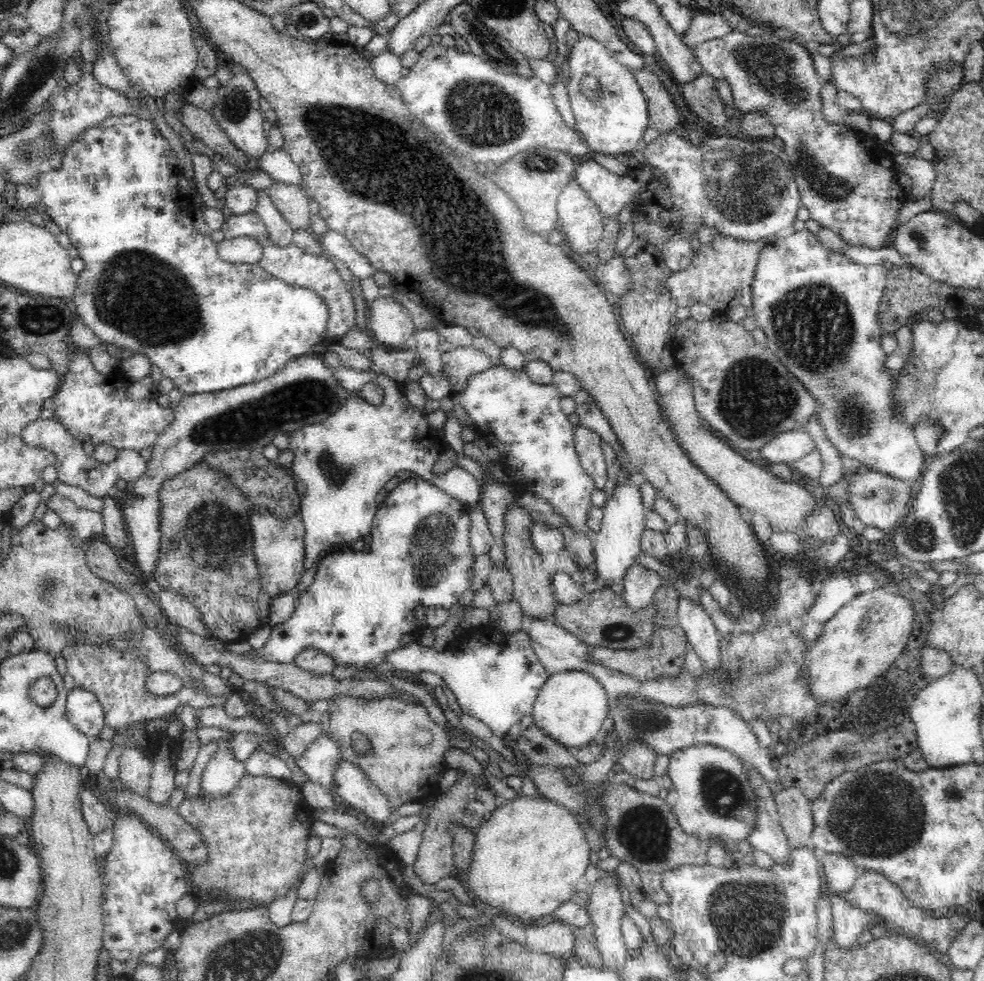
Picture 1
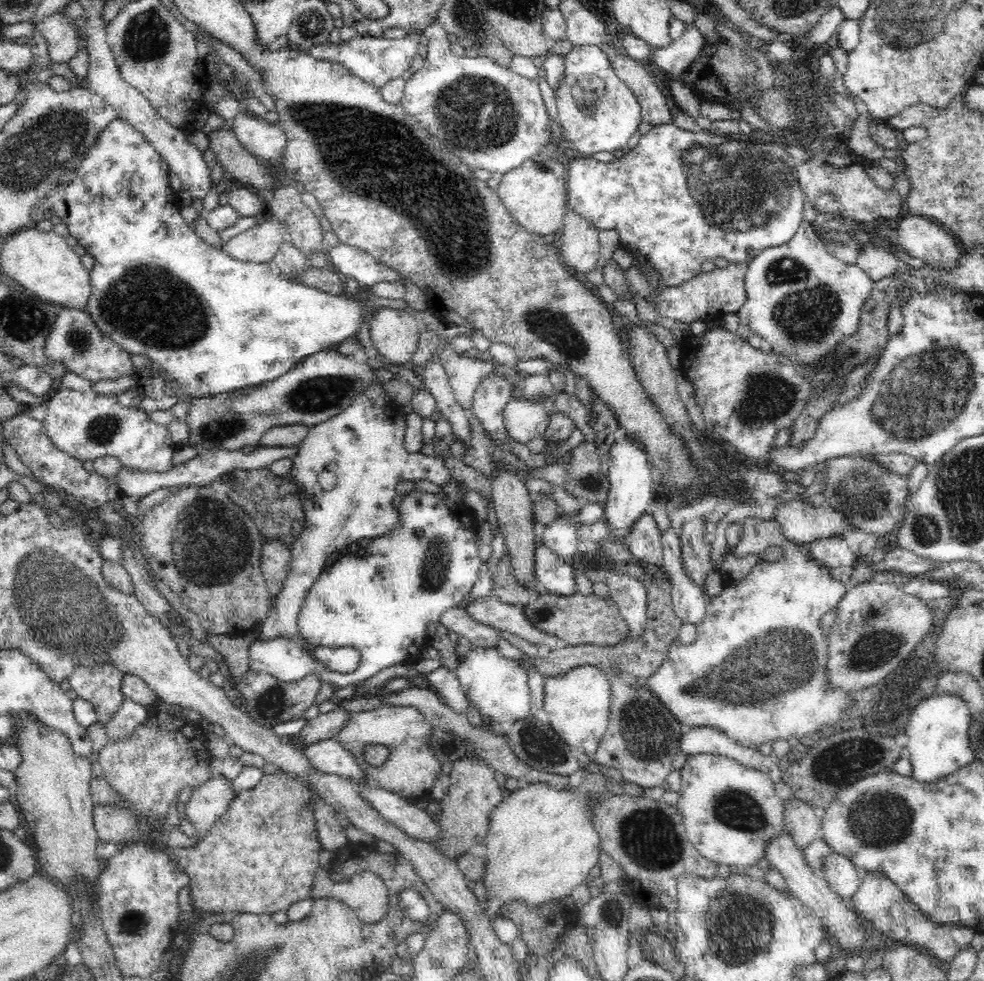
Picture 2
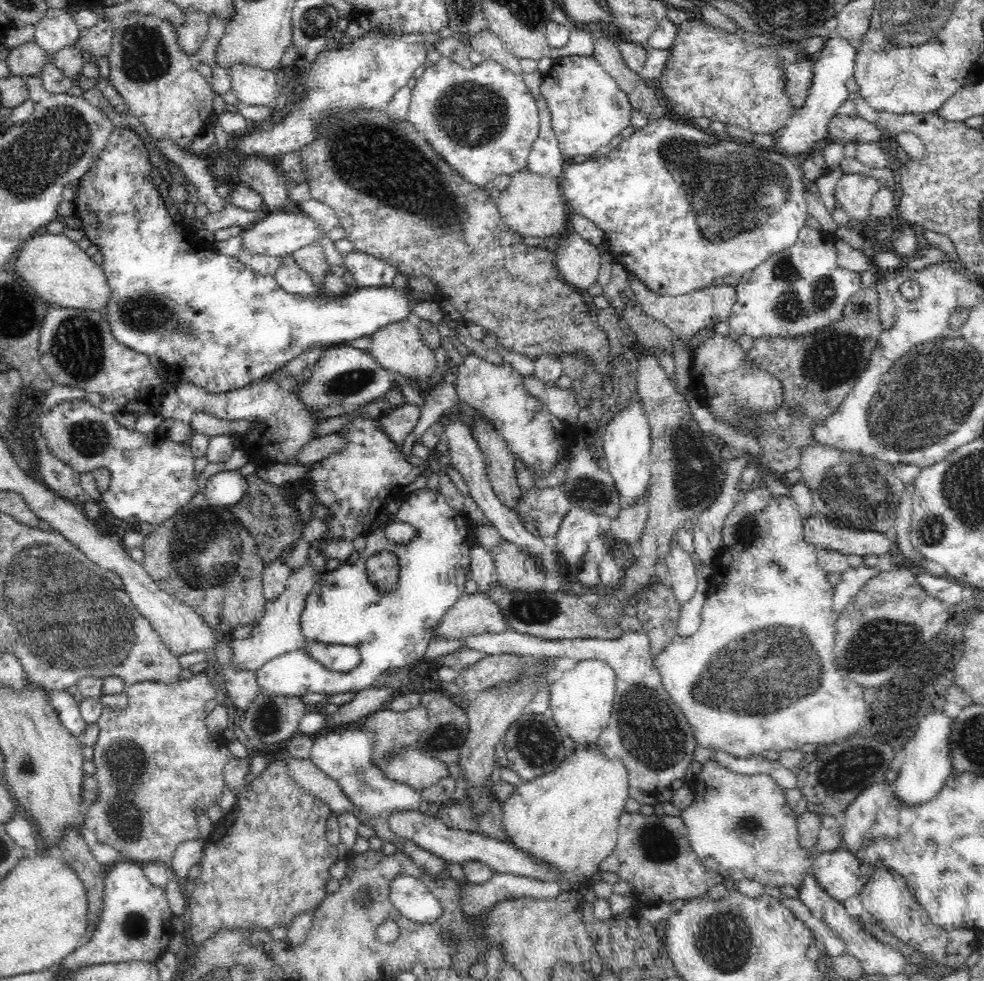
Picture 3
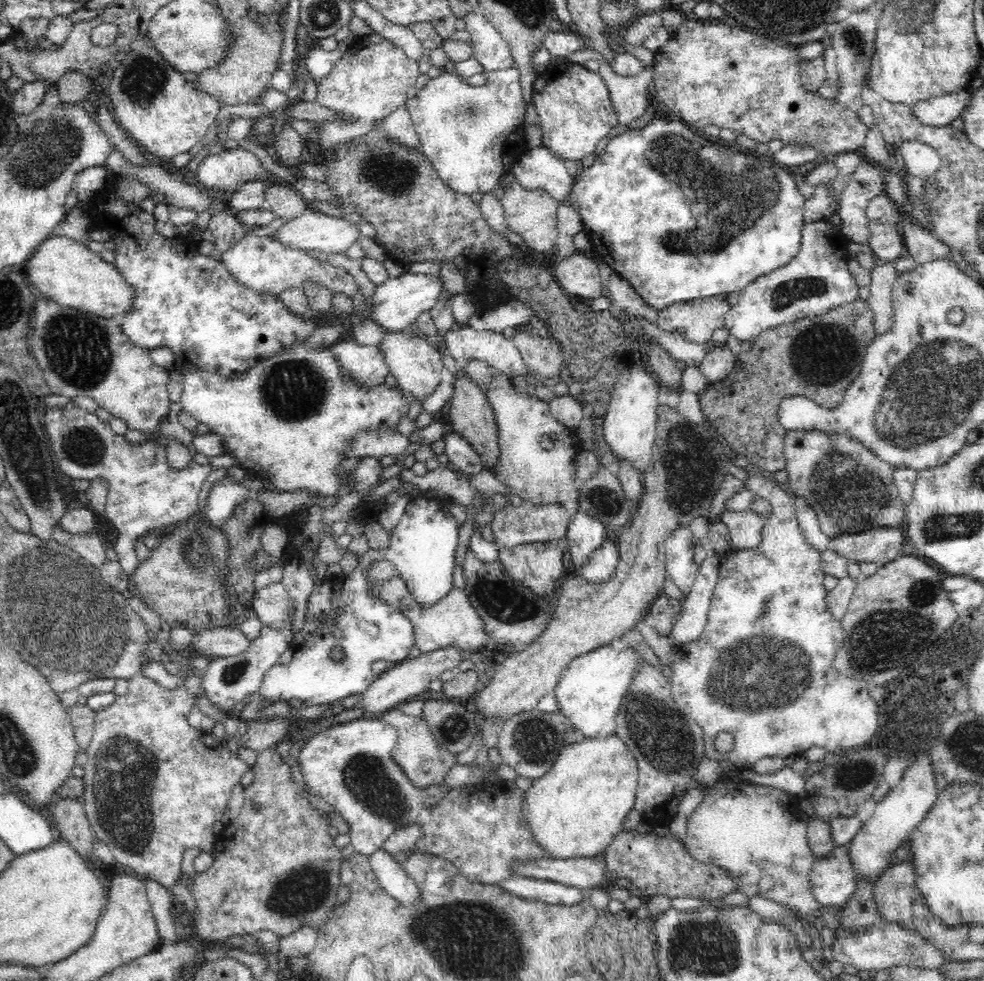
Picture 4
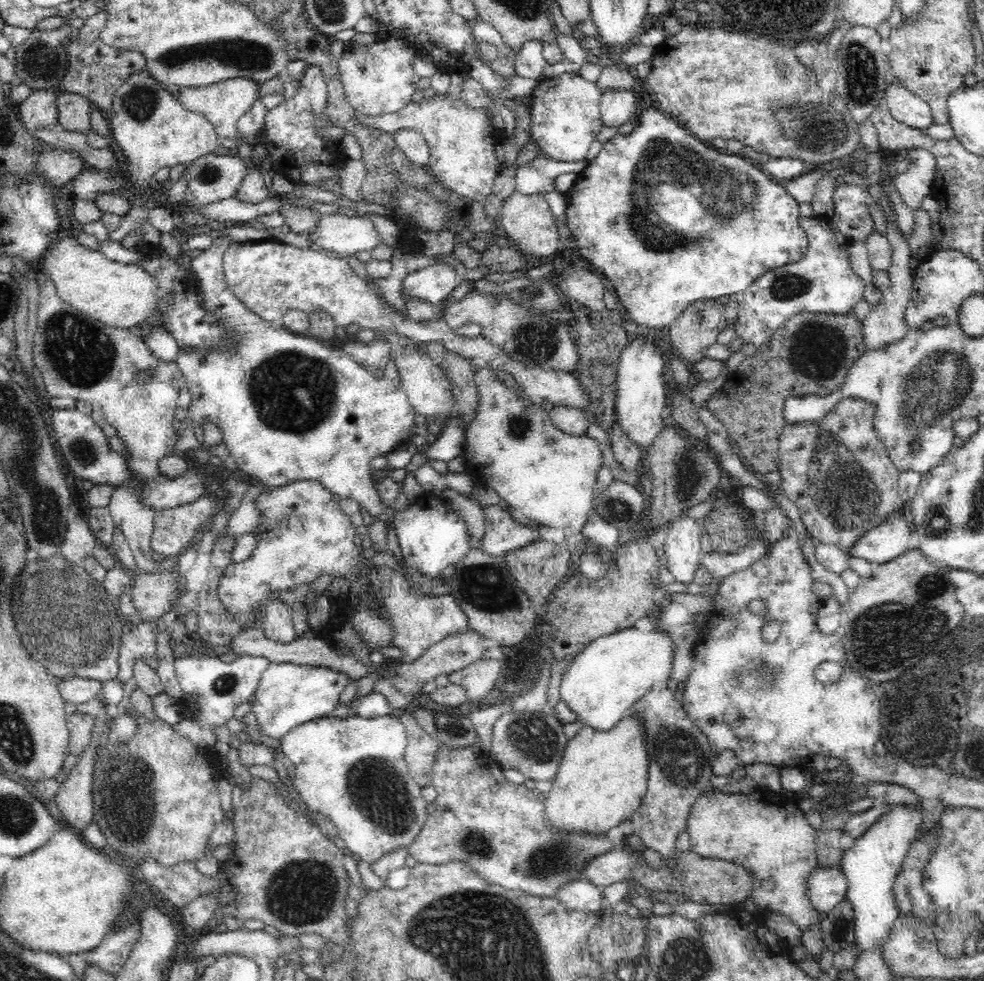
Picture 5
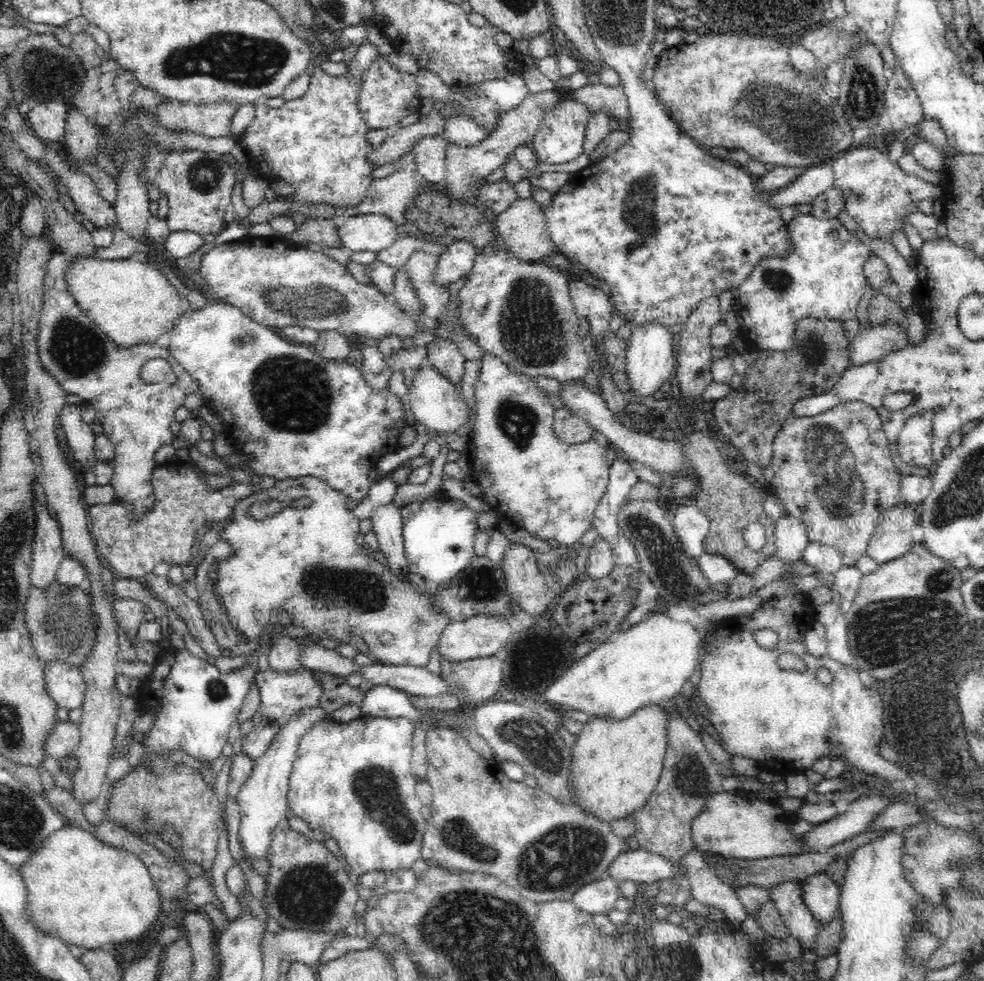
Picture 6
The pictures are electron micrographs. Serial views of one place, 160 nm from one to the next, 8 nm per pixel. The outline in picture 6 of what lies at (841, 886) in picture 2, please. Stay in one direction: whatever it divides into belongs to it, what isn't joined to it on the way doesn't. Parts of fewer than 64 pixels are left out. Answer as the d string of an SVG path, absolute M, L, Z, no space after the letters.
M824 873L814 874L803 880L802 893L806 907L821 925L834 919L835 913L839 910L841 895L838 883L834 883L834 880Z

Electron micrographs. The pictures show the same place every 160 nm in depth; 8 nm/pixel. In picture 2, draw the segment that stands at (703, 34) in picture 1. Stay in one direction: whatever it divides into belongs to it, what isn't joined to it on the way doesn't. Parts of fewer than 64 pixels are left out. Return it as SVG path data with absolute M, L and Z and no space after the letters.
M691 24L686 26L681 38L664 48L654 48L650 58L660 70L666 70L672 77L677 77L697 59L696 56L705 47L704 43L704 36Z

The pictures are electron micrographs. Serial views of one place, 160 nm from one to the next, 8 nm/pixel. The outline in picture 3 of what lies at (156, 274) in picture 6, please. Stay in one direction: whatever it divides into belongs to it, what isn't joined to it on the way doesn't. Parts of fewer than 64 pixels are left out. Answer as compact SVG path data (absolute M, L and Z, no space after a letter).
M44 231L35 233L20 246L20 250L15 256L14 270L37 292L37 296L44 298L46 302L62 308L98 310L101 312L106 309L106 304L110 300L110 285L106 281L106 273L104 273L102 265L92 261L92 257L88 256L77 242L72 241L64 233L50 234Z

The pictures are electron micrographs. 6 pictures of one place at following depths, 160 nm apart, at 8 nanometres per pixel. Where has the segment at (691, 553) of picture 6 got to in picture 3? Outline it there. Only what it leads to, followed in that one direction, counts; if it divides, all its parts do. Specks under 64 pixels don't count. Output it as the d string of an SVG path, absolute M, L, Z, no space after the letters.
M674 541L673 544L669 546L668 554L666 554L665 563L667 566L667 580L666 583L672 587L674 590L674 596L678 599L680 606L686 604L692 598L692 595L697 589L698 578L696 577L699 571L698 566L694 560L694 554L690 554L684 551L678 543Z

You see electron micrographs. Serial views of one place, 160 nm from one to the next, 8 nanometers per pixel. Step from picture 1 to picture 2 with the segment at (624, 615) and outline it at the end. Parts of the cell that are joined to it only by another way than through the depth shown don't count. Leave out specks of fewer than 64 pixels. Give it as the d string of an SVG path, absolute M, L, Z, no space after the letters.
M547 592L544 595L536 595L528 603L522 605L521 609L532 626L546 634L557 636L564 645L572 647L584 644L617 646L628 634L626 618L622 615L616 601L610 596L599 597L594 593L583 596L578 592L564 596Z

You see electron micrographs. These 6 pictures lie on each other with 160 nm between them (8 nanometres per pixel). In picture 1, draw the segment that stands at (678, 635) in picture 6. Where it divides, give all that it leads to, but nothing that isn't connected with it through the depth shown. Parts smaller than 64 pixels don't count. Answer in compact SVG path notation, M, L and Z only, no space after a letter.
M567 670L551 674L536 696L531 712L533 723L560 744L571 750L579 749L598 738L608 714L608 698L602 684L587 672Z

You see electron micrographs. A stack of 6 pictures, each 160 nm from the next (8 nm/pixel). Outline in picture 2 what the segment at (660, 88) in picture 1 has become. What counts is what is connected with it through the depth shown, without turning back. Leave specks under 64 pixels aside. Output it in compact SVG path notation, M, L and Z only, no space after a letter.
M602 45L606 58L613 64L615 73L622 82L629 86L632 94L638 99L641 106L641 115L644 121L652 126L672 123L670 108L666 96L654 83L654 79L644 68L644 62L632 60L628 56L622 56L618 46Z

